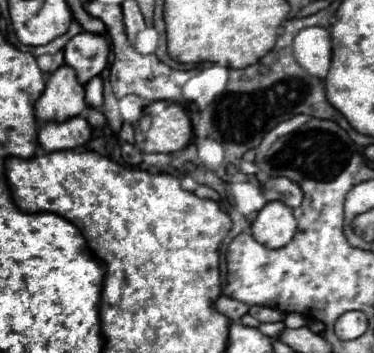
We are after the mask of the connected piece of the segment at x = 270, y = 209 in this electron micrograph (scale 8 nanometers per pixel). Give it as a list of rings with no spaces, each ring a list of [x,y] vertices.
[[[281,201],[267,203],[251,225],[253,237],[269,249],[285,247],[293,239],[295,229],[297,221],[293,217],[293,211]]]

